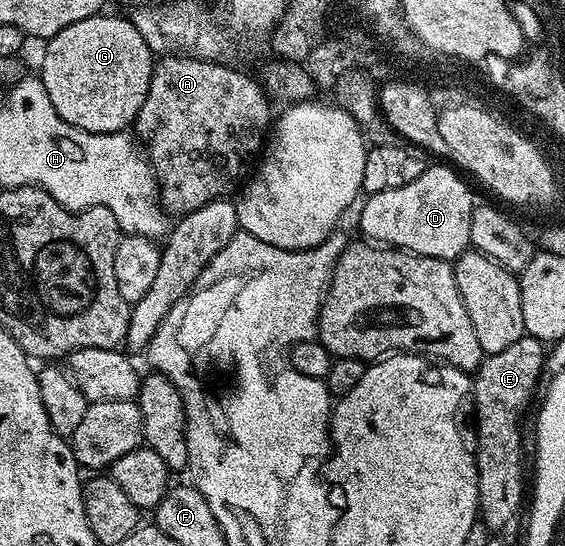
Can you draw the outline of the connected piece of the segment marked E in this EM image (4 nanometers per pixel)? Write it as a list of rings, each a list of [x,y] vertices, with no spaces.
[[[524,335],[520,342],[512,342],[512,346],[500,350],[500,354],[486,356],[482,363],[478,365],[472,376],[472,416],[476,421],[476,455],[478,457],[478,515],[481,523],[485,524],[487,529],[502,528],[518,512],[518,507],[523,507],[524,496],[522,500],[522,415],[526,412],[526,407],[530,404],[530,399],[534,396],[534,391],[538,388],[538,379],[542,376],[542,367],[546,364],[547,345],[534,336]]]

